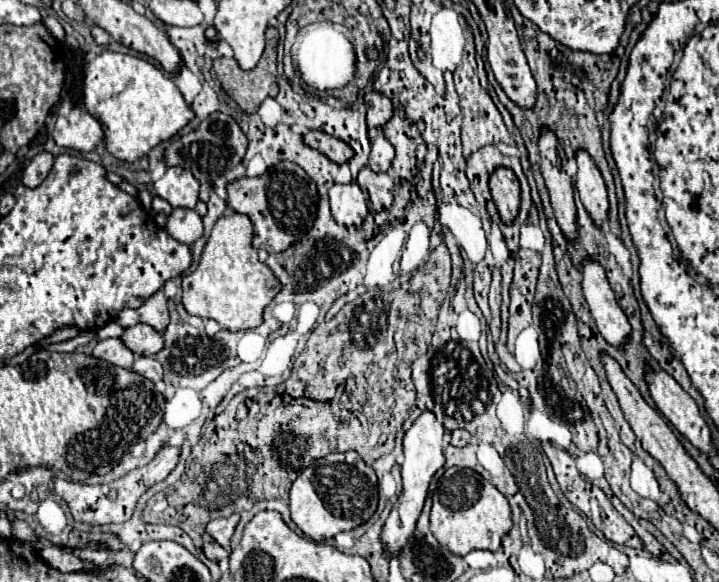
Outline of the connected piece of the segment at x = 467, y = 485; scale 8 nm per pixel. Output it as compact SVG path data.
M445 469L437 489L433 491L431 509L431 533L443 547L455 555L467 555L473 549L497 551L501 547L501 539L511 531L511 527L511 507L505 495L499 493L491 481L485 481L471 469Z

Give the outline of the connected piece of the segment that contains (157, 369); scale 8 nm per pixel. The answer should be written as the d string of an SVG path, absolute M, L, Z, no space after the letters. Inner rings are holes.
M135 355L135 363L133 363L133 371L137 371L139 375L151 379L153 383L163 379L163 367L159 365L159 361L155 361L155 357L145 357L145 355Z

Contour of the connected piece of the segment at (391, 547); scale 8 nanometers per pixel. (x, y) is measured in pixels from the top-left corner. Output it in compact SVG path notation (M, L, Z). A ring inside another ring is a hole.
M423 411L419 415L419 419L407 429L407 433L403 437L403 455L405 455L405 461L401 465L403 491L401 491L397 503L393 505L393 509L391 509L391 513L389 513L387 521L385 521L383 533L381 533L381 541L385 545L387 557L399 555L401 549L407 545L407 541L411 539L411 535L415 531L415 523L417 523L417 517L419 517L419 513L423 509L423 501L425 501L425 495L427 495L431 477L445 463L445 455L443 455L443 433L445 433L445 429L443 429L443 425L439 425L435 413Z

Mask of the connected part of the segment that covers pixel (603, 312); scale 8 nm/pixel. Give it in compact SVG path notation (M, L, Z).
M583 259L581 261L581 289L585 295L585 301L589 305L589 311L603 333L603 337L619 347L627 341L627 335L631 331L631 325L617 305L615 293L607 281L605 269L595 259Z

